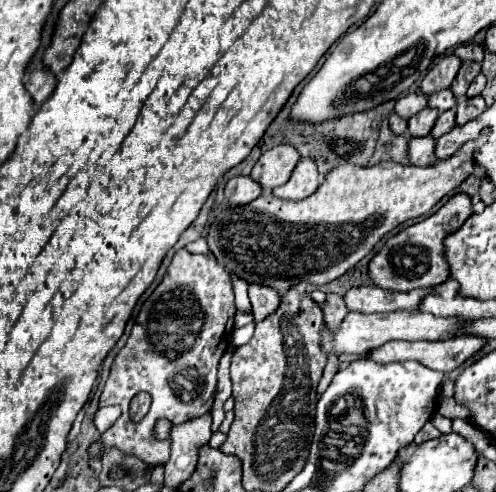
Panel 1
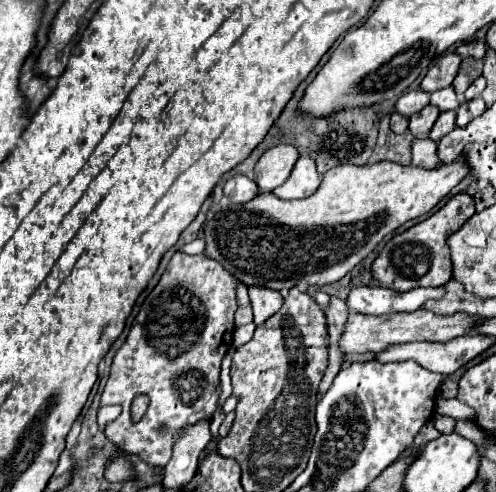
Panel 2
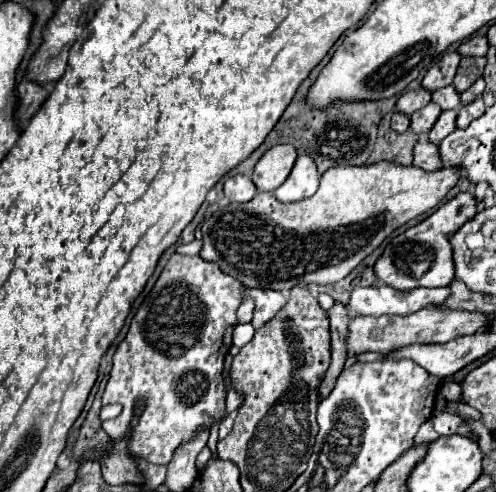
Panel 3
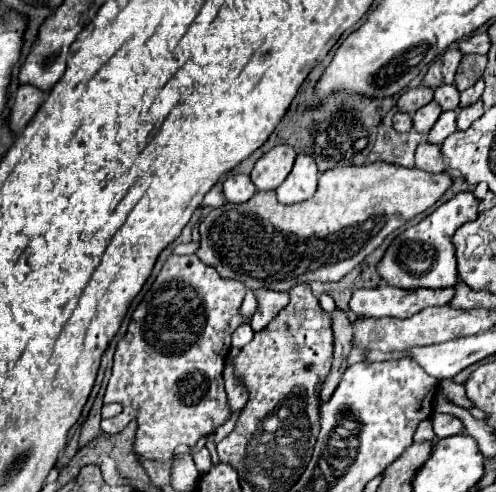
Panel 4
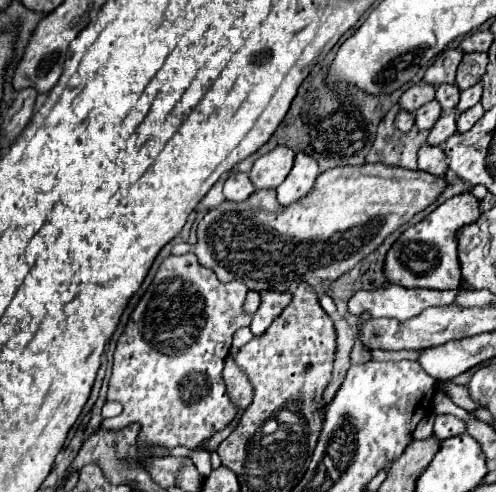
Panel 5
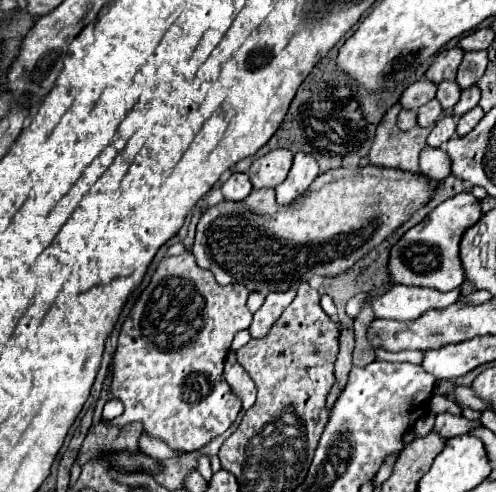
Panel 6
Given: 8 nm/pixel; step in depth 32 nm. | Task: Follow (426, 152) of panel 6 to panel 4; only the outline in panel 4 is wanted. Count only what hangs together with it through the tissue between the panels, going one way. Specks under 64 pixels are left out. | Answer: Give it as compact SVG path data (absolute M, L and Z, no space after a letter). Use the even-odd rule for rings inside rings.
M430 142L418 144L418 148L416 148L416 168L428 170L428 172L440 172L440 170L444 170L446 166L444 166L444 160L442 160L440 146L430 144Z

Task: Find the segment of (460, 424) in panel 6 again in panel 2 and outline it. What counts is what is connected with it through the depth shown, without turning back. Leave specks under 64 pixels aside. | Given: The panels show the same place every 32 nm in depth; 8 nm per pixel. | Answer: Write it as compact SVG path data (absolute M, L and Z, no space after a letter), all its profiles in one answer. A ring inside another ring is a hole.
M434 414L432 416L432 422L434 422L434 426L436 426L436 430L440 432L440 434L450 434L450 432L454 432L454 418L450 418L450 416L442 416L442 414Z

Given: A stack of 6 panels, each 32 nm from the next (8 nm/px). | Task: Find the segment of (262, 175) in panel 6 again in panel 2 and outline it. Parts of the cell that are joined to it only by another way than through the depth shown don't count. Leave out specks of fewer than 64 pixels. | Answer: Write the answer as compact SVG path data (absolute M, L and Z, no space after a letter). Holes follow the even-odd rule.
M288 144L266 150L254 166L254 182L258 184L260 192L272 192L274 188L282 186L288 180L298 158L300 154L296 148Z

